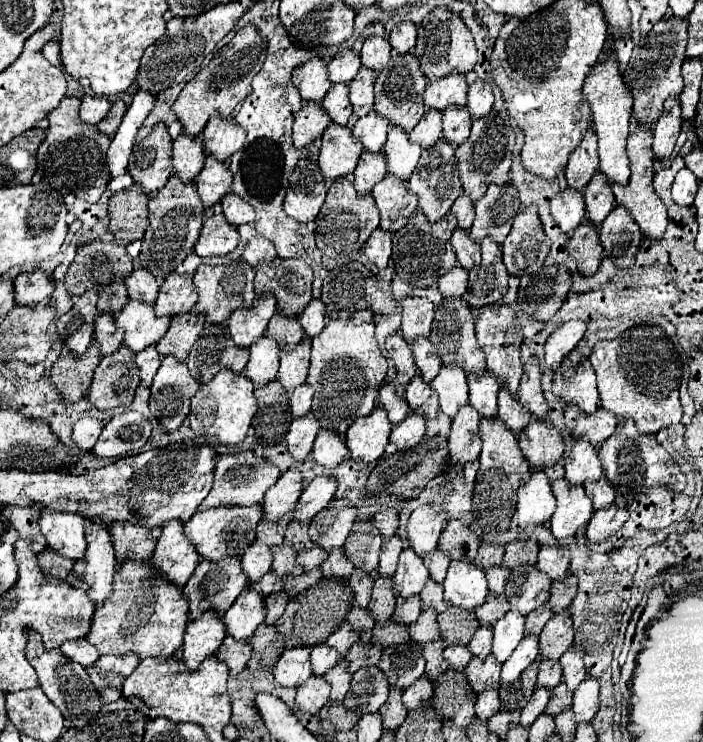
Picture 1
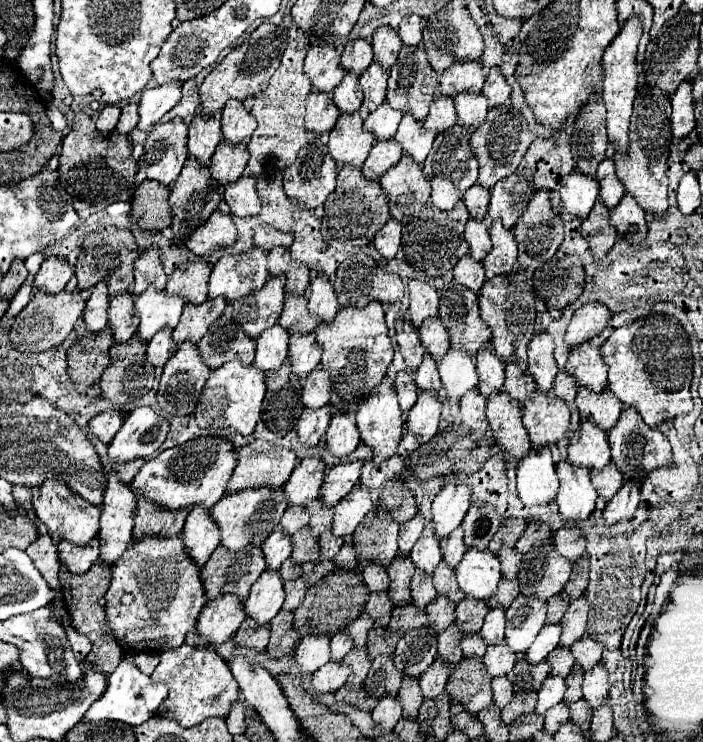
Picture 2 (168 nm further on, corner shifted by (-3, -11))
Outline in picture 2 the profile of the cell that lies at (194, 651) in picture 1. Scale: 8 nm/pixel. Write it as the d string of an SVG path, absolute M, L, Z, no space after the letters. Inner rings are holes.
M221 596L217 600L209 600L197 620L197 630L201 632L205 644L223 644L231 638L241 622L245 620L243 602L237 596Z

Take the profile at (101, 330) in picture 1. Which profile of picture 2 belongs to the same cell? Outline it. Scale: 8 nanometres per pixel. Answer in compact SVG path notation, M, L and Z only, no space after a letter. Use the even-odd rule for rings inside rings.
M121 292L121 296L111 298L109 306L109 326L113 330L113 336L117 342L129 340L139 326L139 320L135 320L135 302L131 292Z

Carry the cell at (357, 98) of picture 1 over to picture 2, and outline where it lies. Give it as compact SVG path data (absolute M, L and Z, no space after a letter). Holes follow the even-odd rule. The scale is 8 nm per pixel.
M373 62L363 74L361 74L361 88L365 92L365 108L369 112L373 112L375 108L379 108L385 100L385 90L387 90L387 70Z

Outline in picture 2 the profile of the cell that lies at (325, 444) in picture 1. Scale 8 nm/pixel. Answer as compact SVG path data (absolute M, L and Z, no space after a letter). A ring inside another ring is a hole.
M339 414L333 416L325 434L325 442L337 458L347 458L347 454L353 452L361 442L355 418L339 416Z

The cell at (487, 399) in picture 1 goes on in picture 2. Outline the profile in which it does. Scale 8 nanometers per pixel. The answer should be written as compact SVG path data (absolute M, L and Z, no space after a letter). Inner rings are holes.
M487 344L479 356L475 356L477 374L479 374L479 392L489 398L491 394L497 394L503 386L503 368L505 364L495 356L495 348Z

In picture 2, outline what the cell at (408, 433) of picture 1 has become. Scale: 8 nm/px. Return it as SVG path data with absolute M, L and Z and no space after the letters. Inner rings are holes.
M421 392L415 406L407 414L407 428L421 438L433 438L439 428L441 418L441 396L431 396L431 392Z

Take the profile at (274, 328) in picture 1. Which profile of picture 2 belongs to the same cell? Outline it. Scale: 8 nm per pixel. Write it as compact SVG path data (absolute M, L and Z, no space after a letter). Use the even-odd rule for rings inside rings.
M287 296L279 318L279 324L289 328L289 332L311 332L317 328L315 316L307 312L307 296Z

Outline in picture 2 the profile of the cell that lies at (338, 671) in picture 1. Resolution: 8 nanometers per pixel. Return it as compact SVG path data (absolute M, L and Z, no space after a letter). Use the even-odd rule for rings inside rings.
M359 646L359 648L351 648L351 652L343 658L343 664L349 664L351 666L351 676L347 678L347 686L361 686L369 668L371 668L371 658L367 654L367 648L365 646Z

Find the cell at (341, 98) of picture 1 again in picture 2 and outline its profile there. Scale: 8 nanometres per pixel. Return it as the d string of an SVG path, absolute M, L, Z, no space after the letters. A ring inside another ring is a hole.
M345 74L339 86L335 86L333 100L341 112L355 112L363 104L363 90L359 88L359 76Z

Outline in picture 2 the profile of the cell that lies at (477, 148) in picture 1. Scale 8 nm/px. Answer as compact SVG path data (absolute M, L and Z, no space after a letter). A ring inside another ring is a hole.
M499 106L491 108L485 122L473 132L471 136L471 150L479 160L479 182L483 188L493 188L497 180L509 176L519 166L521 158L525 156L529 144L537 138L535 132L527 128L525 116L515 106Z

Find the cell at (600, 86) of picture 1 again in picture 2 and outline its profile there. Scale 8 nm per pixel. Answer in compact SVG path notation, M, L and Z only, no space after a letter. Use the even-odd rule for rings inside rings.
M629 16L621 26L621 32L615 36L611 46L603 56L603 100L607 106L607 134L609 142L619 150L627 148L627 132L633 100L637 96L637 44L643 34L643 24L639 16Z

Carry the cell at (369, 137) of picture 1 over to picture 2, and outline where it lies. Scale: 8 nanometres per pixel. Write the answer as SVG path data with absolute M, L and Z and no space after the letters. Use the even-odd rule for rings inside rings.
M383 102L375 112L371 112L365 118L363 128L373 132L377 136L377 140L389 140L395 136L401 118L403 118L403 112L391 108L387 102Z

